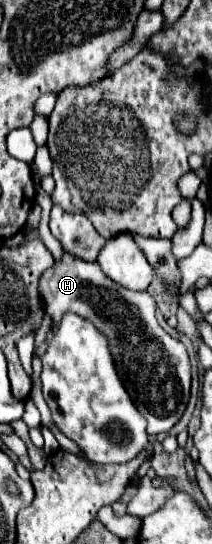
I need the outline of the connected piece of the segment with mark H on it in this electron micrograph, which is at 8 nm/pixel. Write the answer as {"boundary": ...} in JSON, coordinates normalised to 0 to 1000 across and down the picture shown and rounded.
{"boundary":[[[292,463],[283,478],[264,478],[255,489],[226,493],[189,507],[189,544],[198,544],[208,570],[255,585],[245,607],[283,596],[292,577],[330,570],[330,574],[358,574],[387,585],[425,588],[491,618],[519,621],[519,643],[528,643],[538,662],[547,662],[547,680],[575,695],[604,724],[623,728],[642,750],[698,772],[689,794],[708,801],[745,801],[764,794],[792,794],[858,768],[877,743],[887,743],[887,732],[896,732],[887,647],[840,625],[821,625],[811,618],[792,618],[755,603],[755,596],[736,592],[736,555],[698,537],[623,537],[604,529],[575,529],[566,522],[547,522],[509,507],[491,507],[462,482],[396,482],[396,478],[377,478],[321,463]]]}

